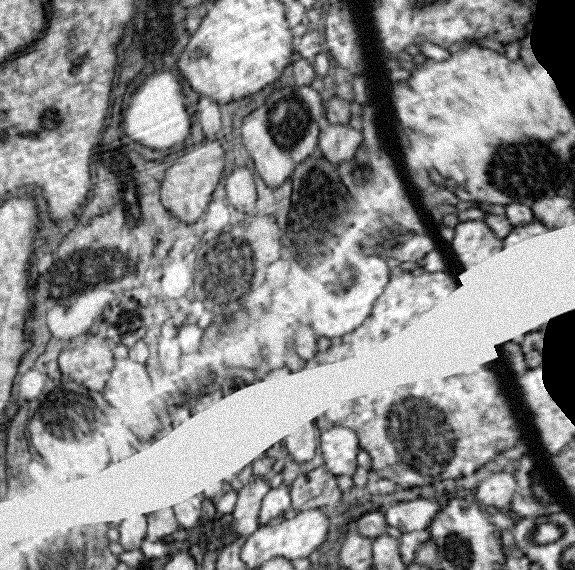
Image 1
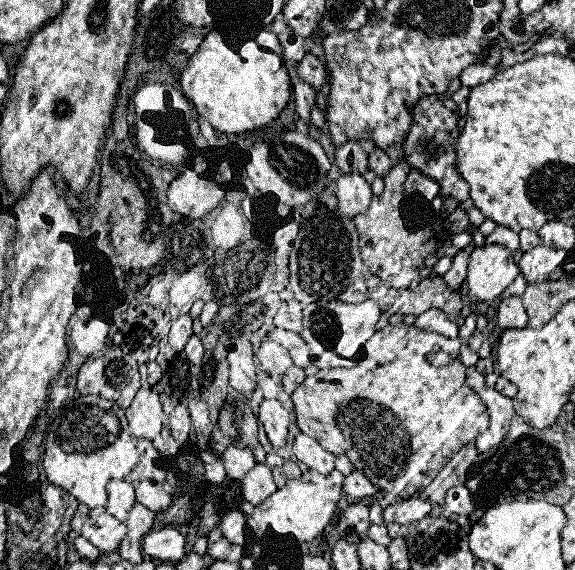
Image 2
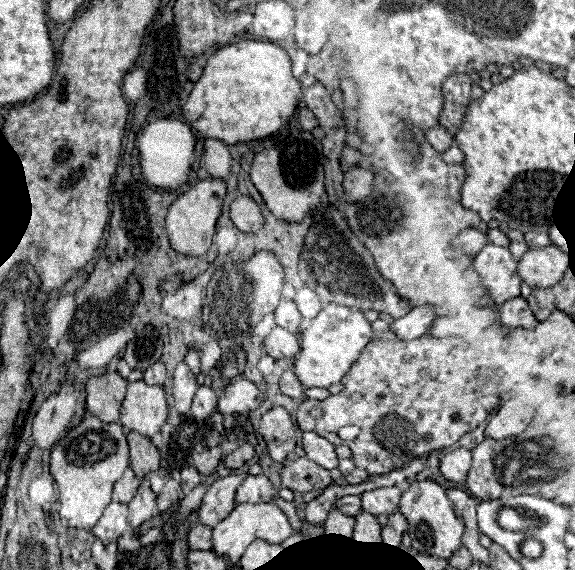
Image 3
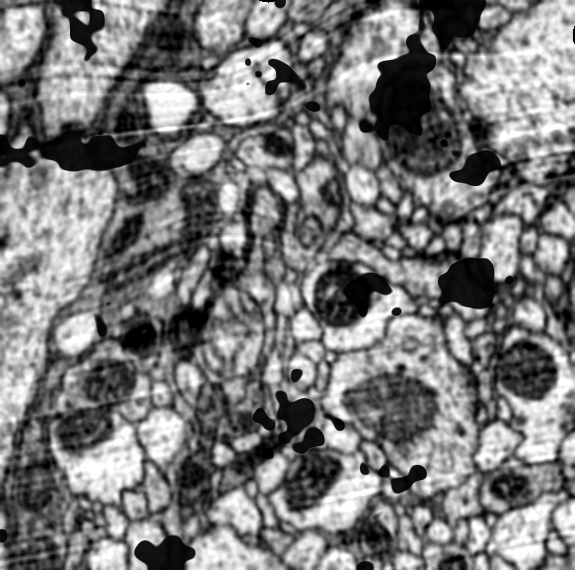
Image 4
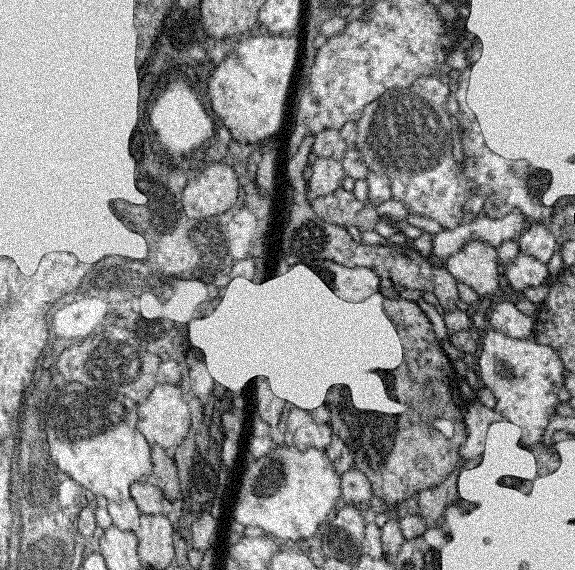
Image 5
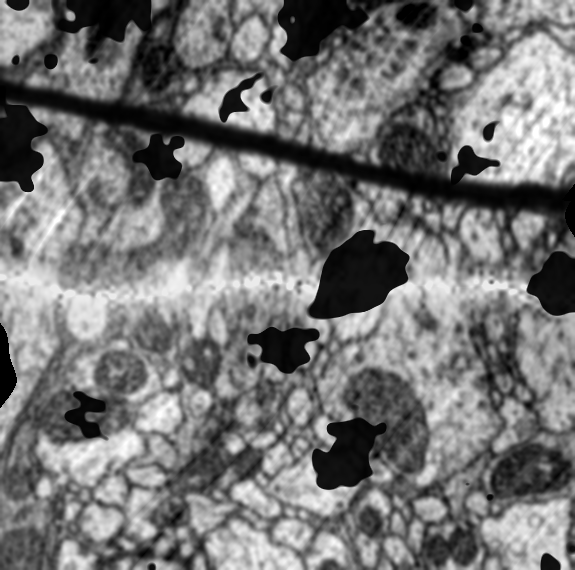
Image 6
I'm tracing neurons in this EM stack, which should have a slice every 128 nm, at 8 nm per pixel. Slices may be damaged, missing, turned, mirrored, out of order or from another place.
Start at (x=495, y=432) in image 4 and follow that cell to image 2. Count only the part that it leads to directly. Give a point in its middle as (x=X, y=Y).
(x=501, y=412)

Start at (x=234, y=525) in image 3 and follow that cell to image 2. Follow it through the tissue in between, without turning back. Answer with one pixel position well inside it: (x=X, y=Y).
(x=305, y=508)

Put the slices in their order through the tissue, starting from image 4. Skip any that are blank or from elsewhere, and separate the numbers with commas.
4, 5, 6, 2, 1, 3

